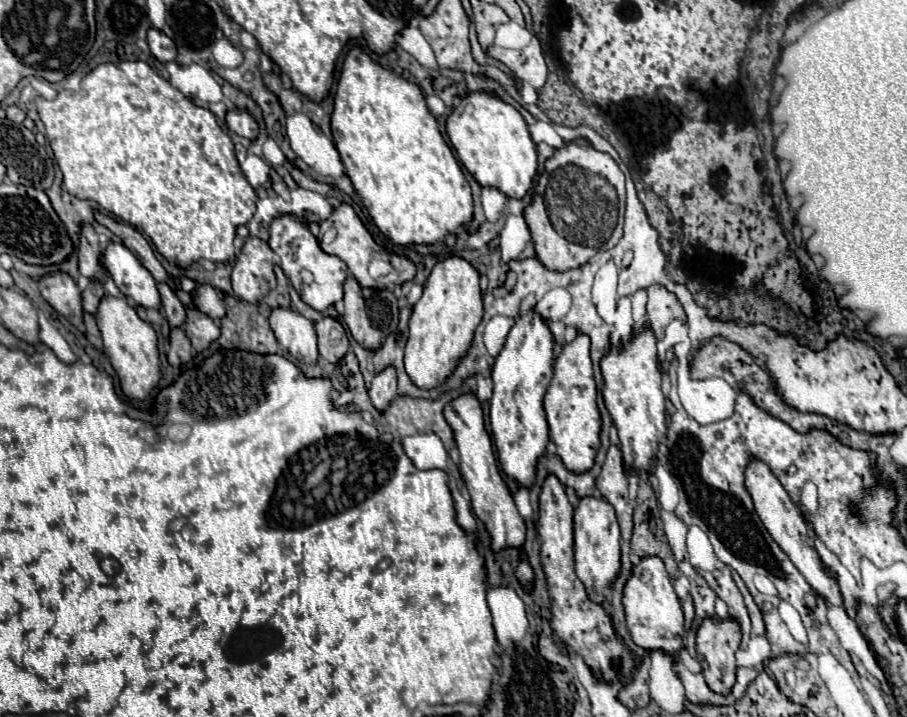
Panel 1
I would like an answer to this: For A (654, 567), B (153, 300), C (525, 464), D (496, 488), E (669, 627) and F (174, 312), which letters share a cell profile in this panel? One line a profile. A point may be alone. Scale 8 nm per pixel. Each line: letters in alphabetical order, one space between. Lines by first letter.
A E
B
C
D
F

